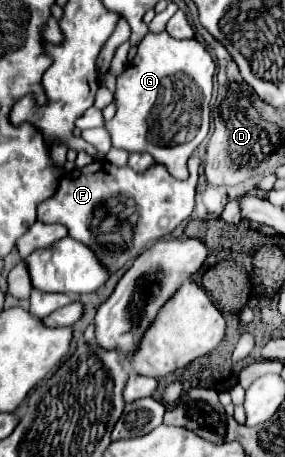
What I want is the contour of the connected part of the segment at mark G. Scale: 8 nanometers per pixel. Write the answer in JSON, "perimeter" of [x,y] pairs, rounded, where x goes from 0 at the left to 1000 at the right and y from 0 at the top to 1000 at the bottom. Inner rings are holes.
{"perimeter":[[[589,70],[512,74],[484,96],[477,127],[407,179],[407,249],[365,267],[393,319],[449,333],[519,333],[554,359],[589,363],[596,381],[646,389],[660,346],[730,293],[751,149],[744,123],[688,83],[618,88]]]}

